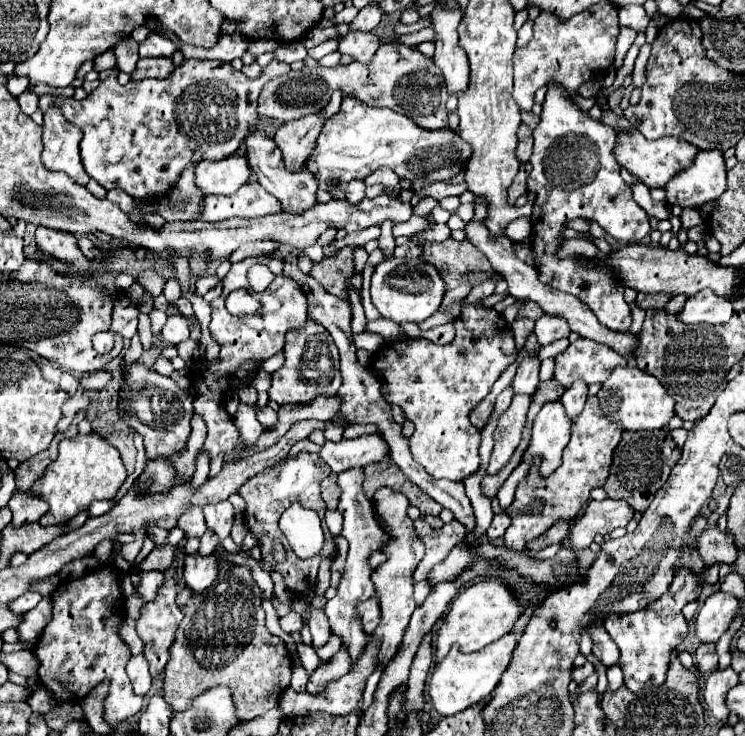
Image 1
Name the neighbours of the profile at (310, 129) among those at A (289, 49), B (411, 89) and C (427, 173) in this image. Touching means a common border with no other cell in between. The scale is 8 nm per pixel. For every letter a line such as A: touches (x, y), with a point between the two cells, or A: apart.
A: apart
B: touches (300, 118)
C: touches (314, 142)

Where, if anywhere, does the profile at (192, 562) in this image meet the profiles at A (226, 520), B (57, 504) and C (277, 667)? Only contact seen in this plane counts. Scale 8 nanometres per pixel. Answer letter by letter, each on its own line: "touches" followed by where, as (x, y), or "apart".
A: apart
B: apart
C: touches (206, 588)

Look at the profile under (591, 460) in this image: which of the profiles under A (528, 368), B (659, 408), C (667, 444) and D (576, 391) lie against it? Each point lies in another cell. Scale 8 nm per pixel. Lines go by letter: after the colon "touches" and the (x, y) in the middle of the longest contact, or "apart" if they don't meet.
A: apart
B: touches (606, 416)
C: touches (612, 458)
D: touches (583, 408)

